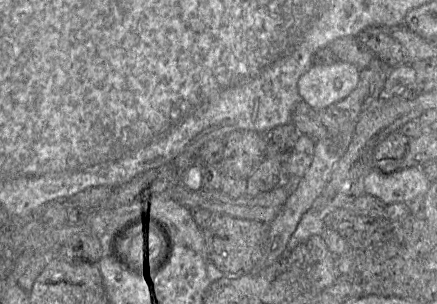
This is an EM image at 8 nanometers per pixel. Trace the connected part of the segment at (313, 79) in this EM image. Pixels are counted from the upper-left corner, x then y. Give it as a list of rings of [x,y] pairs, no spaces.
[[[348,62],[312,65],[298,81],[301,100],[314,109],[326,109],[345,99],[358,85],[360,69]]]

